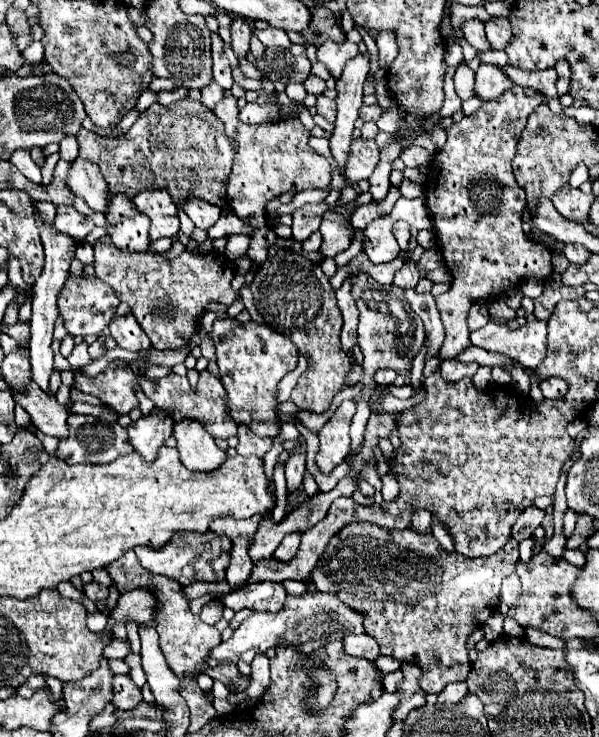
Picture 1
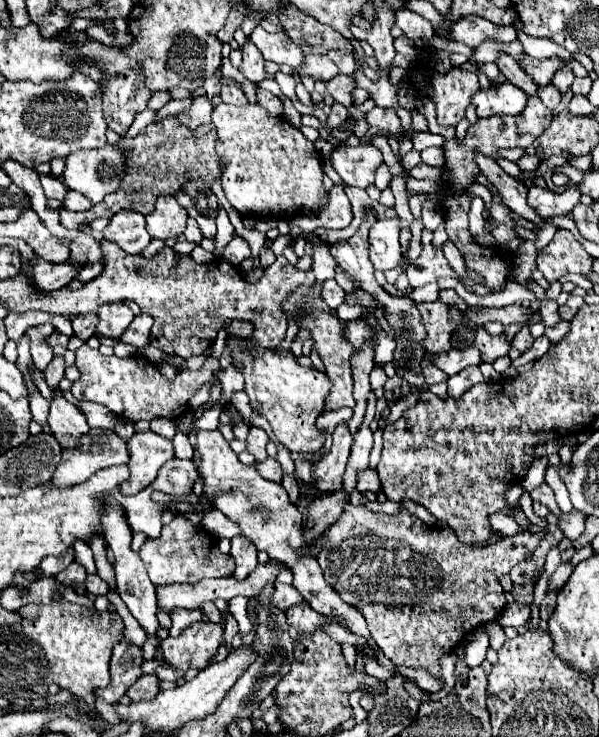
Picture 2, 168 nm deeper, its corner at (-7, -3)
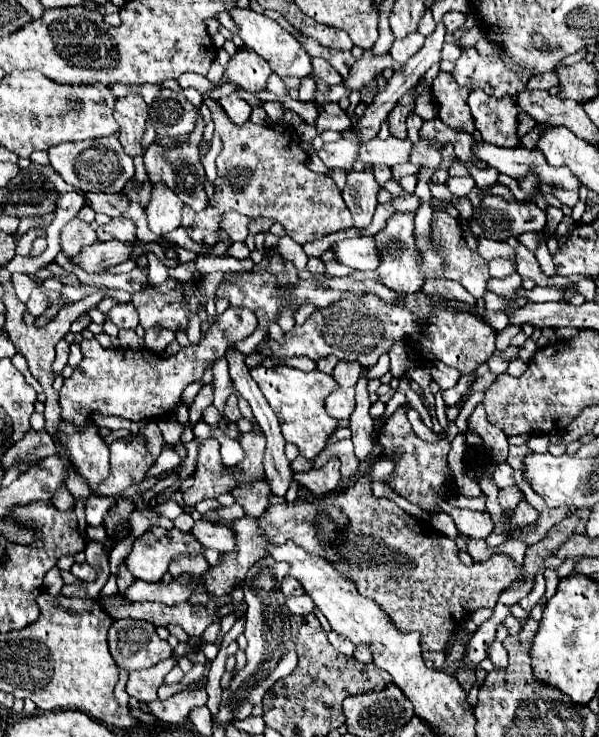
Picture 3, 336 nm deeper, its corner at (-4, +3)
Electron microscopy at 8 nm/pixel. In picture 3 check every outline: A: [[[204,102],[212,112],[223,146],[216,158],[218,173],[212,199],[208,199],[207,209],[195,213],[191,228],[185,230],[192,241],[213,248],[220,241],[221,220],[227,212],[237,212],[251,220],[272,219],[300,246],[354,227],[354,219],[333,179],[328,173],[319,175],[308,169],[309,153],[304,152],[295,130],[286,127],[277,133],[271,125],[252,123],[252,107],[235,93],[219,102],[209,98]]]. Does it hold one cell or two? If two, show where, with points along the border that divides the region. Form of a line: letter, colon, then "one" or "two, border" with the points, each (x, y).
A: two, border (219, 102), (225, 114), (236, 125), (240, 126), (249, 120)

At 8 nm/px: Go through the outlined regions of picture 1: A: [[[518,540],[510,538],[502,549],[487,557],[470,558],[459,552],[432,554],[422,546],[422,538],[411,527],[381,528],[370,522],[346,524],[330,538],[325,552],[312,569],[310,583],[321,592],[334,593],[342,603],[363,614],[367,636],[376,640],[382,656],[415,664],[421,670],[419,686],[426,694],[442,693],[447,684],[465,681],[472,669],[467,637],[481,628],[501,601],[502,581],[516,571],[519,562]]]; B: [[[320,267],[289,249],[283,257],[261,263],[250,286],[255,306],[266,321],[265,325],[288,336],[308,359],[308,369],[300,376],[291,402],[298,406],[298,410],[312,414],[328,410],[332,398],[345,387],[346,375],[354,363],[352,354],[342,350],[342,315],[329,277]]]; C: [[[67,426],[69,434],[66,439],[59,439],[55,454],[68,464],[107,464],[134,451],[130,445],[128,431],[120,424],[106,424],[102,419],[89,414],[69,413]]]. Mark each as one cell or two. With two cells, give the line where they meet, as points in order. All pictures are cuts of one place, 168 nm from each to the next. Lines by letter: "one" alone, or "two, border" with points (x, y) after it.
A: one
B: one
C: one

